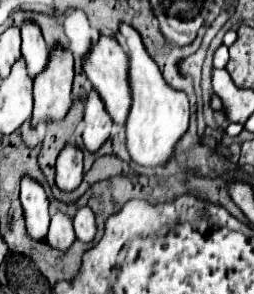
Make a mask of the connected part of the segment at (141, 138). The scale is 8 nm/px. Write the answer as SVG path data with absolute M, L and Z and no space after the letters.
M121 23L119 31L125 37L125 45L129 51L129 85L131 85L131 113L125 121L127 135L127 151L131 159L139 165L163 165L171 159L175 151L175 143L189 127L189 101L187 95L179 89L173 89L163 79L159 67L149 57L143 39L135 27Z

